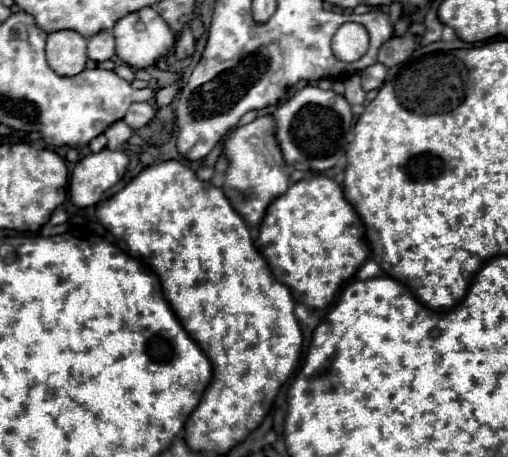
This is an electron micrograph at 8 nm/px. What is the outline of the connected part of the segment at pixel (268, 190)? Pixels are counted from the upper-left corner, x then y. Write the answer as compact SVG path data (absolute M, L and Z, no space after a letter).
M267 113L267 115L259 115L249 125L237 127L223 141L223 153L225 153L225 159L229 159L223 191L229 197L229 201L233 203L235 211L251 227L257 227L261 223L267 205L275 197L283 195L291 183L289 181L291 169L287 167L287 163L283 159L275 131L277 131L275 117L271 113Z

